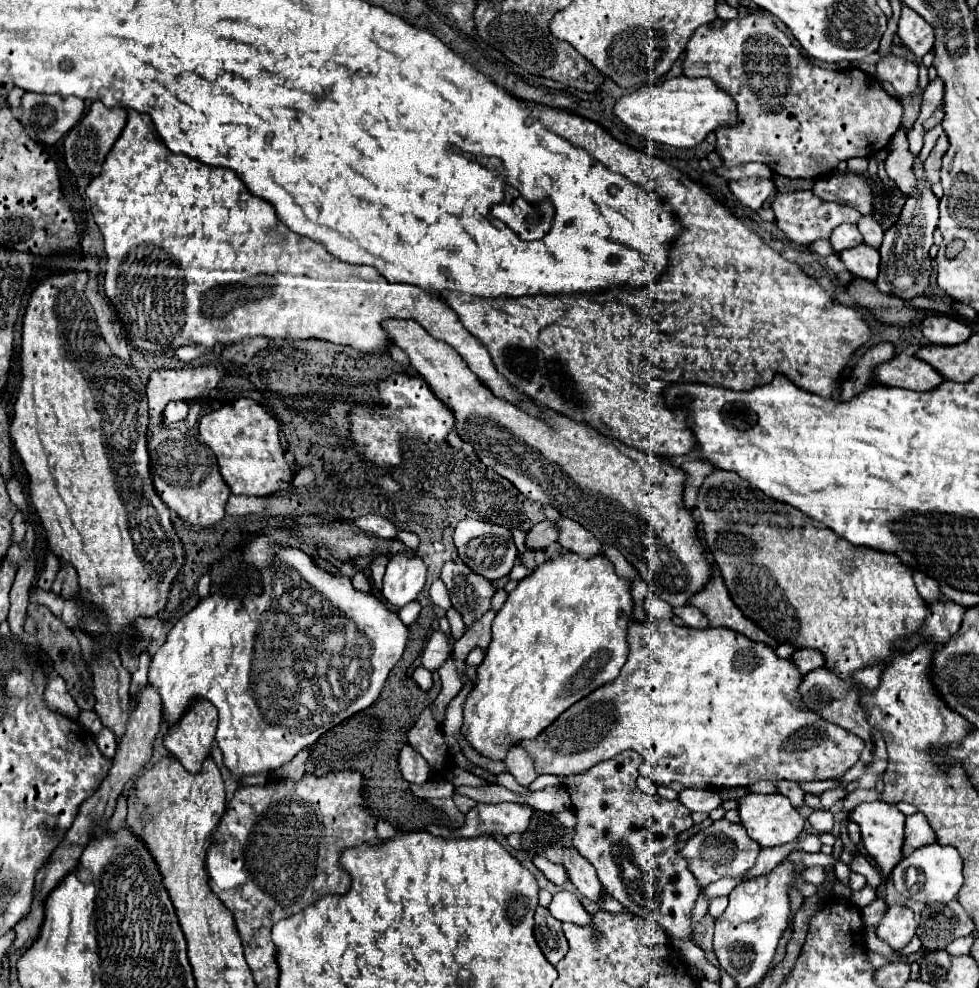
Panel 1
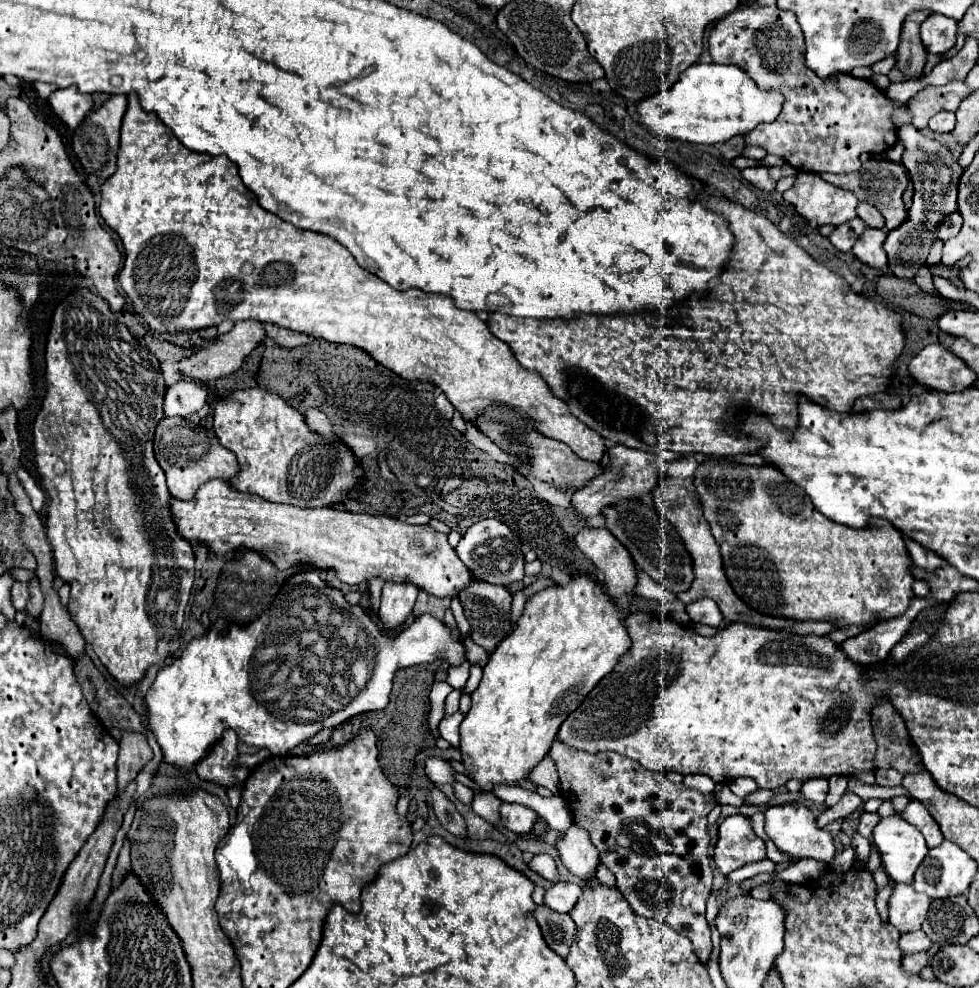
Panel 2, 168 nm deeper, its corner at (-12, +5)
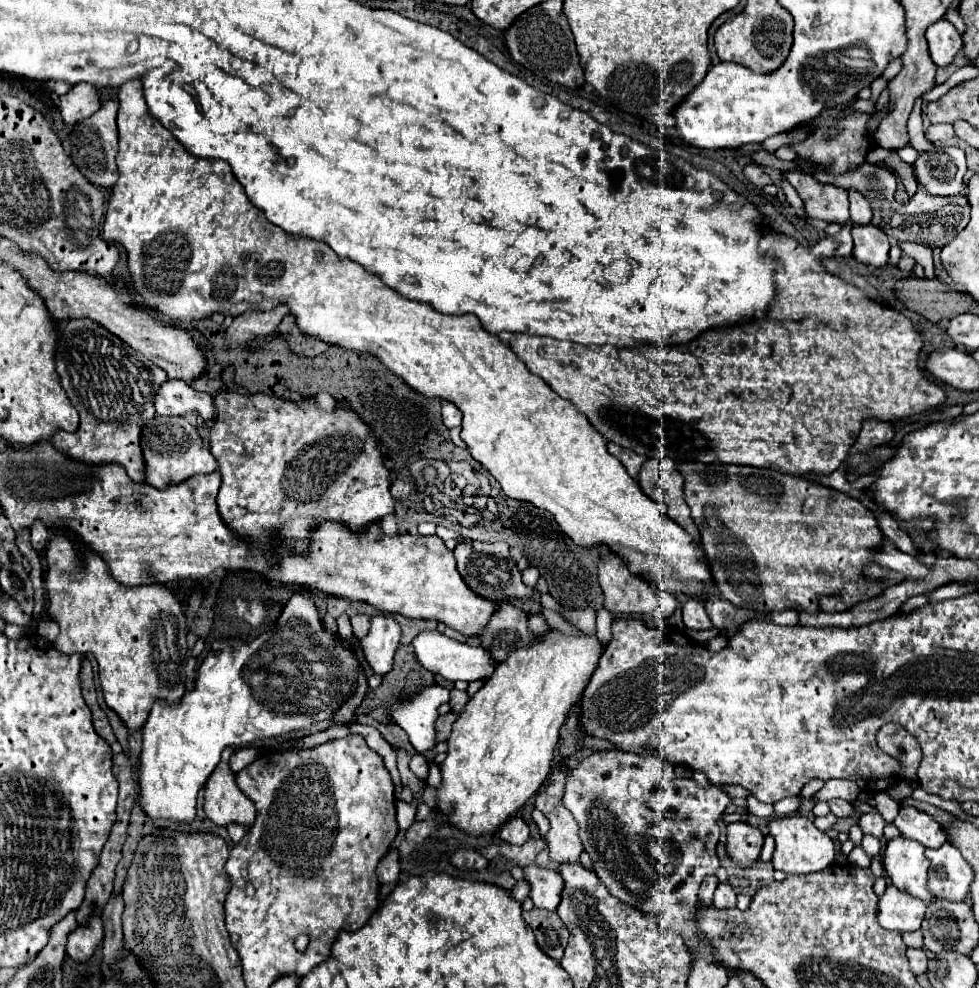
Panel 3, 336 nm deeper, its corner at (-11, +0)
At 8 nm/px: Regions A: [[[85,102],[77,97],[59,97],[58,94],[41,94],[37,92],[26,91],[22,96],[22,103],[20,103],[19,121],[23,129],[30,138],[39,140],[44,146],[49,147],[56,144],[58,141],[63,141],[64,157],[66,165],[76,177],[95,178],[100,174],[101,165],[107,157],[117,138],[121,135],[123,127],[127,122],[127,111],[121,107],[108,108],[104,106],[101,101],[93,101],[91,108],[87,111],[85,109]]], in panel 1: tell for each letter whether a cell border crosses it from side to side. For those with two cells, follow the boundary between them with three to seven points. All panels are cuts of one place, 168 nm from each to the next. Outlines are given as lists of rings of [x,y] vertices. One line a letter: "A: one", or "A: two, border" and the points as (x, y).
A: two, border (85, 110), (81, 117), (66, 132), (64, 138)

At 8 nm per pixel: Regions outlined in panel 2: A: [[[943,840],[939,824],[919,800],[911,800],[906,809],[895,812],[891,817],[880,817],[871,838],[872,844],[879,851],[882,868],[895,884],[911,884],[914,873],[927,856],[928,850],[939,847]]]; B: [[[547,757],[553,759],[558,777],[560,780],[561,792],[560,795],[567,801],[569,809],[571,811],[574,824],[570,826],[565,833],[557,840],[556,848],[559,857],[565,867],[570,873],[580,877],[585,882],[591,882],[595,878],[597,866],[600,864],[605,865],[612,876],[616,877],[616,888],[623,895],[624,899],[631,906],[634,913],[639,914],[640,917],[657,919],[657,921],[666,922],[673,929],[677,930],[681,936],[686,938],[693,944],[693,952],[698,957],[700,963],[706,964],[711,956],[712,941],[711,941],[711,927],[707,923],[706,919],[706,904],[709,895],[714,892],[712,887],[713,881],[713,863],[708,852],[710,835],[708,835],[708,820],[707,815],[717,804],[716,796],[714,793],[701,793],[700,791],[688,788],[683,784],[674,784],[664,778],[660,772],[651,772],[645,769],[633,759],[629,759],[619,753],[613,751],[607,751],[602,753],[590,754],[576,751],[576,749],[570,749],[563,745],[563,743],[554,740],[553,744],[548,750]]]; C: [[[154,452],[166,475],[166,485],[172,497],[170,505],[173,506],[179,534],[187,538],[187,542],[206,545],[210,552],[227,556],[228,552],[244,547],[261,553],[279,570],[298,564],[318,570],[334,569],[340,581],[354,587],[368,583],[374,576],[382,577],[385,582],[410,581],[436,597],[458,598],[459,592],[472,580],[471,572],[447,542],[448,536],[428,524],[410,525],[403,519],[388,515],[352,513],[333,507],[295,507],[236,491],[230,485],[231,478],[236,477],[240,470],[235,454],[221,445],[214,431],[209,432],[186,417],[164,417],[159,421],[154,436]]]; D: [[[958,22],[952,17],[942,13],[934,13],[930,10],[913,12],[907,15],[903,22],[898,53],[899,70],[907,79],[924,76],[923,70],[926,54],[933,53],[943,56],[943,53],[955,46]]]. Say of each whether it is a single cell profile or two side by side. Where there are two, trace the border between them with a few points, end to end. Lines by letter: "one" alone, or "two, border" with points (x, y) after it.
A: two, border (900, 812), (920, 832), (928, 849)
B: two, border (574, 824), (588, 834), (592, 844), (598, 851), (601, 863)
C: two, border (229, 482), (220, 479), (209, 480), (198, 487), (197, 492), (190, 500), (172, 498)
D: two, border (931, 11), (919, 25), (920, 41), (927, 52)

